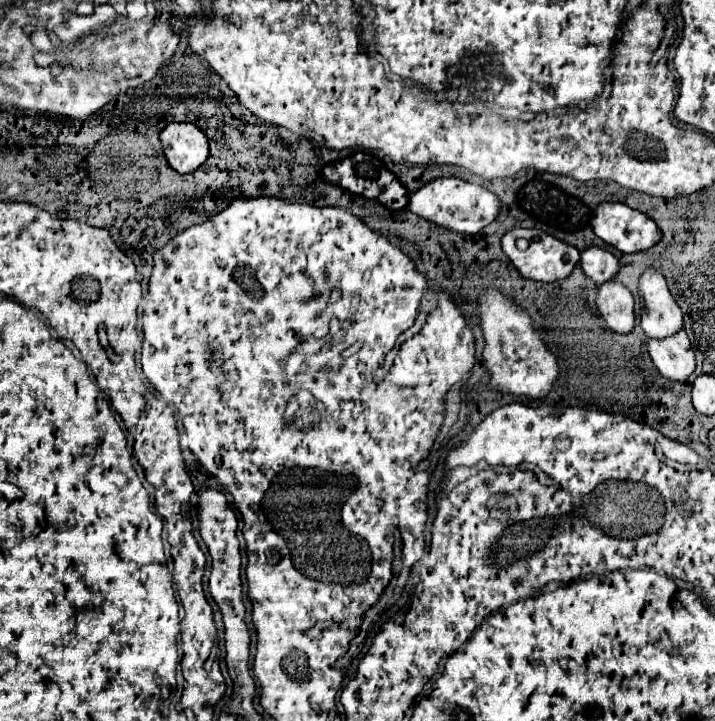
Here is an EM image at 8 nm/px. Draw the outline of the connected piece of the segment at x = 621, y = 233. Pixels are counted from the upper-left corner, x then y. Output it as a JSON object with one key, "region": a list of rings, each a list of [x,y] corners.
{"region":[[[601,203],[593,215],[593,231],[621,253],[645,251],[661,241],[655,221],[621,203]]]}

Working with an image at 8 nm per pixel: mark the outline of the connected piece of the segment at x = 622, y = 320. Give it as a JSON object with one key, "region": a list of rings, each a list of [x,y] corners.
{"region":[[[607,281],[599,287],[597,293],[597,309],[601,317],[607,321],[609,329],[615,333],[631,333],[635,325],[633,297],[629,289],[625,289],[617,281]]]}

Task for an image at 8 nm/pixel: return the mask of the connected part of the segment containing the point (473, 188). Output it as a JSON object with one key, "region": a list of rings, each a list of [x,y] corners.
{"region":[[[441,177],[435,179],[427,185],[423,185],[417,193],[409,197],[407,209],[431,223],[437,223],[445,229],[465,233],[465,235],[475,235],[483,227],[487,227],[491,221],[497,219],[501,211],[501,201],[481,185],[457,179],[457,177]]]}

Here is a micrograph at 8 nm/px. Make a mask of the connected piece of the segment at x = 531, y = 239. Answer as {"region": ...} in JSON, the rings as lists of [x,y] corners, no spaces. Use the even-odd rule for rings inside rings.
{"region":[[[513,229],[509,231],[503,241],[503,251],[505,255],[511,259],[511,263],[519,269],[519,273],[525,277],[525,279],[531,279],[531,281],[543,281],[543,283],[551,283],[551,281],[557,281],[557,279],[565,279],[571,275],[571,271],[575,269],[575,265],[579,263],[579,249],[573,247],[573,245],[567,245],[539,229]],[[519,239],[525,239],[527,241],[527,247],[521,249],[519,247]]]}

